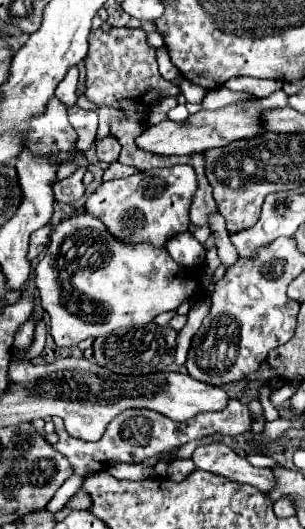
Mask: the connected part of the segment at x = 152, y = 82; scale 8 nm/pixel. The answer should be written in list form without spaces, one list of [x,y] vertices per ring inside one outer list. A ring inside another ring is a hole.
[[[97,29],[89,35],[89,53],[85,57],[87,69],[87,89],[85,97],[95,105],[109,105],[123,113],[123,119],[111,123],[111,133],[123,145],[119,161],[123,165],[137,167],[139,171],[147,171],[153,167],[173,167],[175,157],[167,155],[147,155],[135,147],[135,135],[139,135],[141,127],[147,127],[145,121],[139,121],[139,109],[151,109],[151,103],[163,97],[179,95],[179,87],[165,81],[157,71],[155,49],[147,45],[143,29]]]

